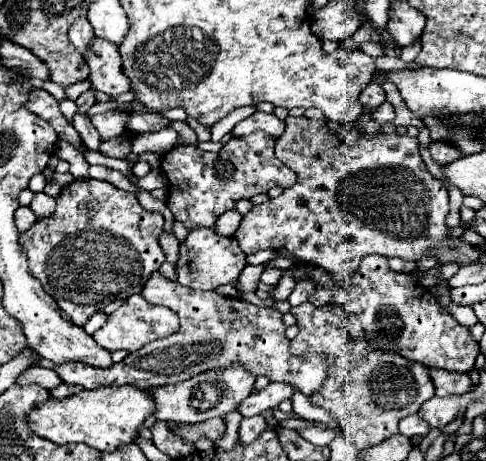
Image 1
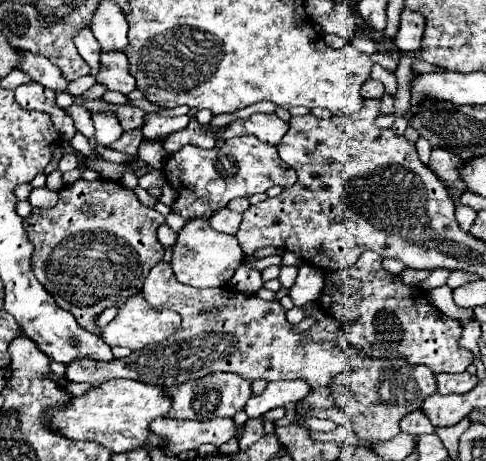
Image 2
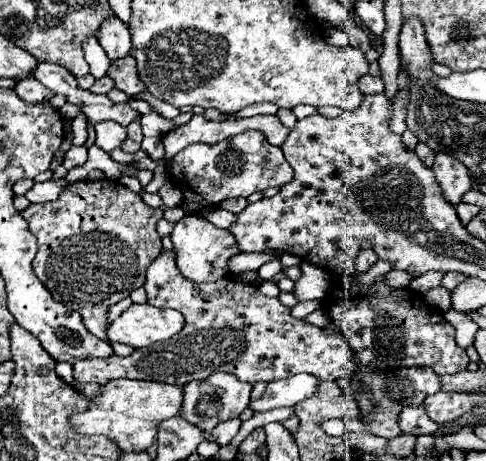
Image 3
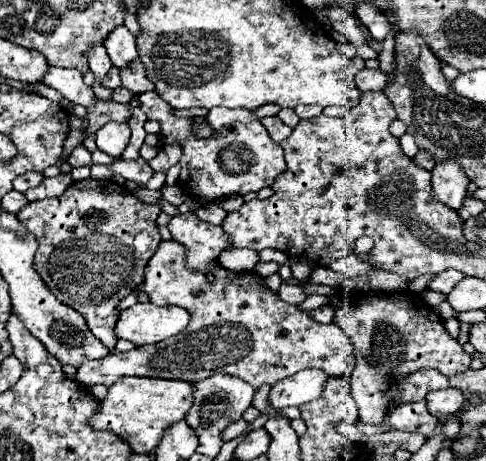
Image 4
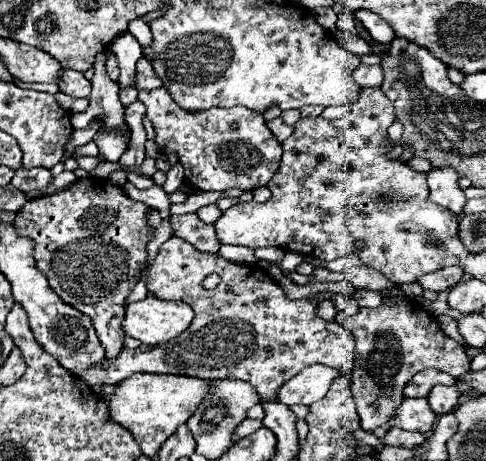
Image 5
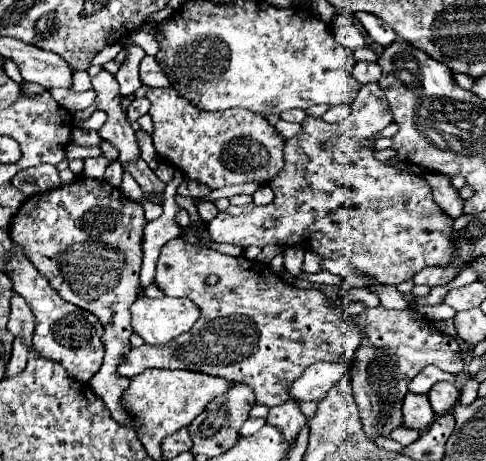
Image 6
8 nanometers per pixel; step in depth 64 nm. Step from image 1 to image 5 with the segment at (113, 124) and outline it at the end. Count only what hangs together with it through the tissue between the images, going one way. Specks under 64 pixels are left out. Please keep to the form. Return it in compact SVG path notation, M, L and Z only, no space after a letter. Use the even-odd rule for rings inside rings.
M96 134L94 142L98 144L100 154L108 162L118 162L120 156L124 154L124 150L126 150L124 148L124 140L120 140L120 136L102 136L102 134Z

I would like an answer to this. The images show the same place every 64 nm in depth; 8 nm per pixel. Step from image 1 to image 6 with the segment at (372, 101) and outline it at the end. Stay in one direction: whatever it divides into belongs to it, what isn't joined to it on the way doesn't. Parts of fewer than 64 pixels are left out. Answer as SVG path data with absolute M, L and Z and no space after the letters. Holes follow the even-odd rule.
M358 62L356 68L354 68L354 78L360 82L360 84L366 84L366 82L378 82L382 76L382 70L376 62Z

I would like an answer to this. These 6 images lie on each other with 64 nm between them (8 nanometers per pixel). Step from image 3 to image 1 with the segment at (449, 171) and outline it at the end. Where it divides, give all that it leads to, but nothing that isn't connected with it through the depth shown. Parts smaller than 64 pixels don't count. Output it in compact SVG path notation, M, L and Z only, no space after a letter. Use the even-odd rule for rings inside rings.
M432 142L430 144L430 154L432 154L432 160L438 164L438 166L446 166L446 164L450 164L452 160L458 160L460 158L460 152L456 152L456 148L452 148L450 144L444 144L444 142L440 142L440 144L436 144L436 142Z

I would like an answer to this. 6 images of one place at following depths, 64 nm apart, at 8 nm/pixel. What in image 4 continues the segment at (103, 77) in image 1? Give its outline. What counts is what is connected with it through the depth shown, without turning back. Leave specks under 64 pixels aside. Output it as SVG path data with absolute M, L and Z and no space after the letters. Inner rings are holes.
M134 60L132 62L132 68L128 68L128 72L120 72L122 76L122 86L132 90L134 94L140 94L140 92L148 92L148 90L154 90L156 86L148 80L146 76L146 70L144 70L144 64L140 60Z

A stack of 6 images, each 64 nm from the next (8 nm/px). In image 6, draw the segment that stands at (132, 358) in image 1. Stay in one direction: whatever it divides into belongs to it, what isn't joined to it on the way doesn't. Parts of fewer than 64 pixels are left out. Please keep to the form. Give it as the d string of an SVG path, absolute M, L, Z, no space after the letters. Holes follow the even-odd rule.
M174 238L162 246L160 258L156 262L156 284L160 290L164 290L166 296L184 296L194 300L200 306L200 318L188 332L180 334L168 344L142 344L140 348L132 348L118 368L118 372L126 378L134 378L148 368L188 368L242 382L254 390L258 404L278 406L288 400L288 392L292 384L302 376L304 368L320 360L350 364L362 340L360 326L352 320L354 316L344 316L342 298L330 302L320 290L300 290L296 286L286 284L266 264L260 264L256 260L252 262L244 256L226 256L198 244L188 244L180 238ZM210 274L218 276L218 282L214 286L206 284L206 278Z

